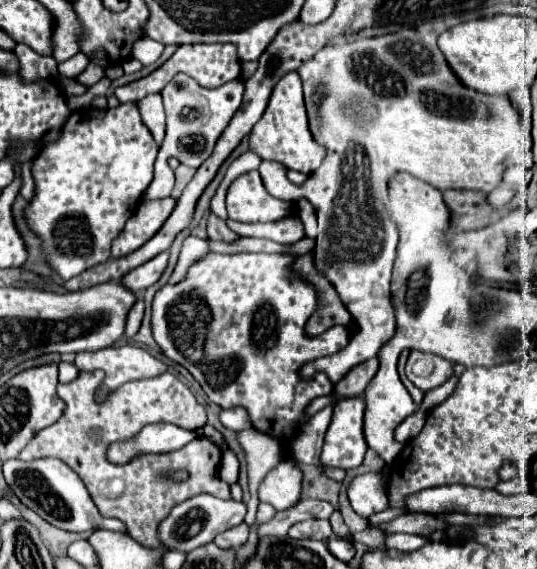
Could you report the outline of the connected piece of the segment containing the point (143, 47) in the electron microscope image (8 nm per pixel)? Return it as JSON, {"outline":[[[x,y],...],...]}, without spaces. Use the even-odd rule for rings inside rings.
{"outline":[[[144,36],[144,40],[140,40],[136,46],[134,46],[134,58],[138,58],[140,62],[144,64],[152,64],[160,58],[160,54],[164,52],[164,44]]]}

